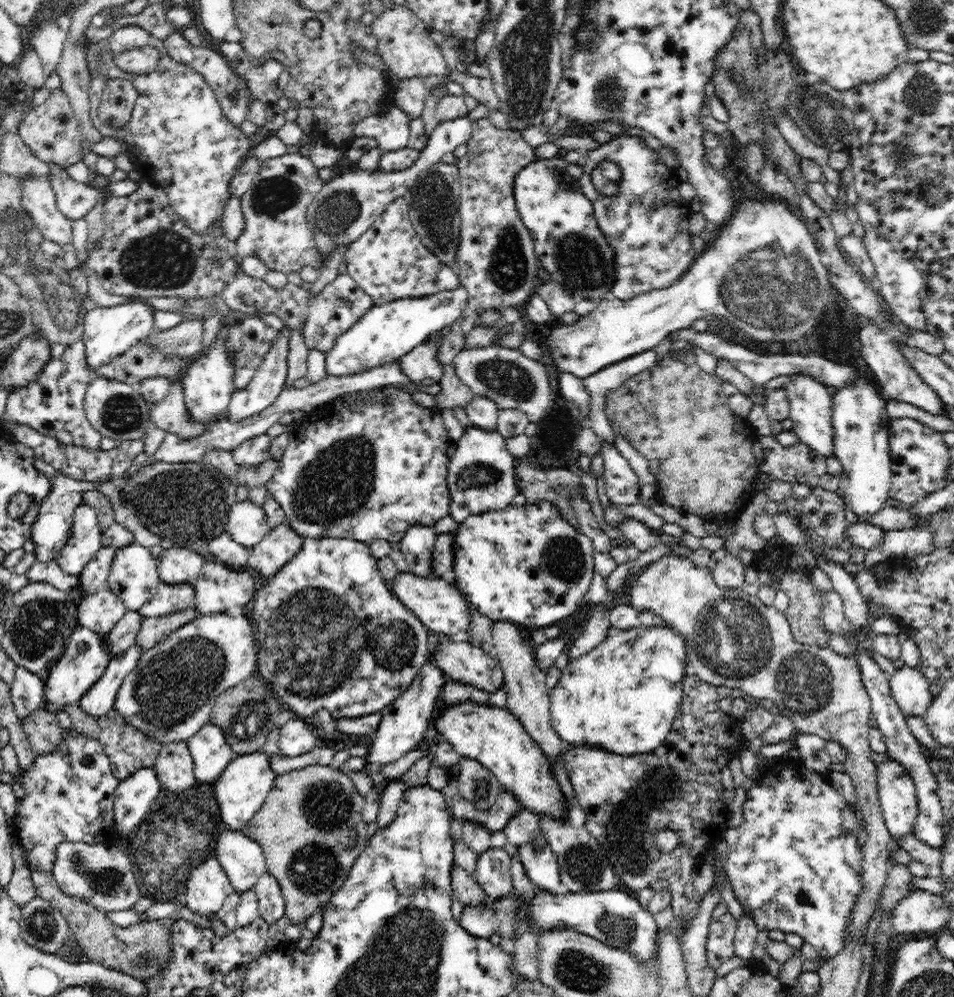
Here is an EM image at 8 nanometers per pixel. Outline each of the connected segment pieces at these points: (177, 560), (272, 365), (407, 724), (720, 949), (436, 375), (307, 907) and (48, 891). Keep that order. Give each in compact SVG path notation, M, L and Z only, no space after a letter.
M188 548L164 549L157 560L159 580L170 585L192 585L206 560Z
M285 329L278 334L275 341L270 347L269 353L264 357L262 365L253 374L252 380L247 384L247 387L241 391L234 391L226 410L226 419L232 423L238 423L241 420L250 418L251 416L260 414L266 410L280 394L284 382L286 382L288 356L288 338L290 338L290 329Z
M427 661L408 690L396 701L378 712L380 722L378 722L372 741L366 746L366 753L362 756L365 760L362 771L368 773L374 786L382 789L387 786L389 779L382 773L386 765L402 758L410 750L420 749L419 744L424 738L423 734L428 730L430 721L433 720L435 712L441 704L442 686L445 683L442 675L442 671L432 661Z
M720 902L714 906L710 916L706 946L704 946L704 959L708 967L717 969L734 956L733 940L735 937L737 921L732 917L726 903Z
M422 343L408 351L408 354L400 356L396 362L408 382L419 383L424 378L433 378L436 382L443 376L443 369L436 358L438 343Z
M312 765L275 777L272 790L260 810L241 830L244 835L258 842L266 859L267 872L278 884L284 897L285 917L293 924L304 927L302 922L319 912L322 905L346 882L360 852L369 842L366 823L362 819L365 798L358 793L352 779L338 769Z
M28 866L30 869L30 879L34 885L36 896L47 900L52 906L58 909L67 920L70 937L83 948L83 951L92 958L94 962L103 964L106 968L112 968L125 972L136 980L142 981L144 978L154 976L170 958L168 951L168 932L174 920L183 918L192 923L202 924L203 918L200 914L192 912L186 905L179 907L171 918L120 927L110 921L107 913L94 905L80 898L64 895L56 883L56 879L46 870L40 870L35 866Z

